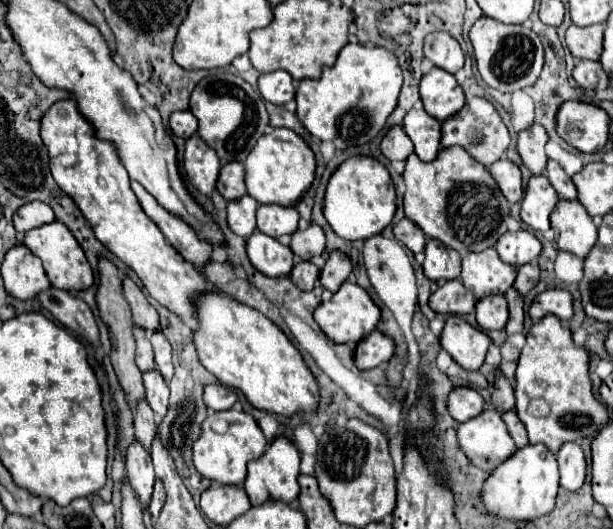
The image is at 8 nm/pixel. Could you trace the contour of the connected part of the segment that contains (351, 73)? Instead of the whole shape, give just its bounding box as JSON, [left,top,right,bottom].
[297,44,403,150]

